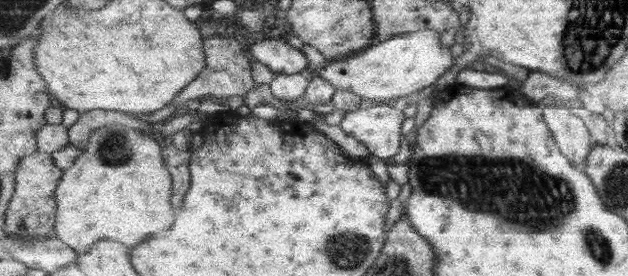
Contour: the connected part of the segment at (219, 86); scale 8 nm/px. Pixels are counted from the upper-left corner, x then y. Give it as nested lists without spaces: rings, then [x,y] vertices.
[[[214,34],[203,40],[204,52],[206,53],[206,69],[196,81],[184,89],[174,100],[179,106],[188,100],[211,99],[224,102],[230,96],[246,96],[250,90],[254,90],[256,82],[252,78],[252,62],[244,54],[247,50],[240,45],[239,38],[228,36],[220,37]]]

